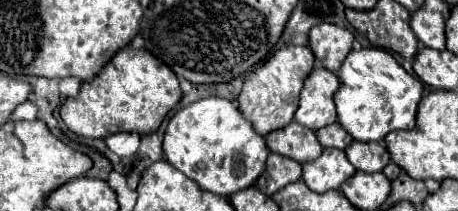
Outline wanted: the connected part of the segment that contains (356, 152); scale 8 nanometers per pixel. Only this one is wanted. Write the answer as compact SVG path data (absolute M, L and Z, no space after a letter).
M354 141L348 149L346 149L348 161L364 173L376 173L382 171L388 161L390 161L390 153L386 149L384 143L376 143L376 141L368 141L368 143L360 143Z

